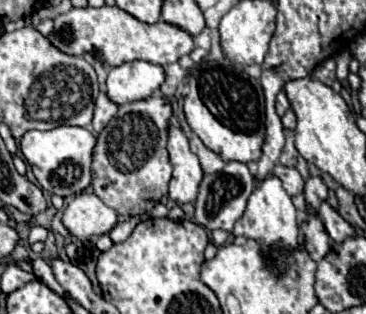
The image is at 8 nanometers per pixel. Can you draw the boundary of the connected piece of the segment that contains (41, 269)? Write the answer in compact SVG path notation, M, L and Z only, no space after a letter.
M37 258L33 260L32 267L33 273L41 282L58 295L62 296L64 294L63 288L58 284L54 277L51 266L44 259Z

